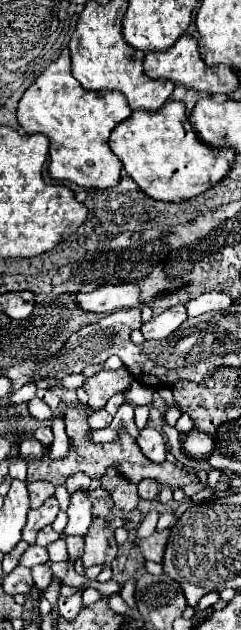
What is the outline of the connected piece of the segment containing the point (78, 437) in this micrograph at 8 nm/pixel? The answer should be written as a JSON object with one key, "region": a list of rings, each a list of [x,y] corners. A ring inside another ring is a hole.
{"region":[[[68,410],[66,412],[66,434],[70,438],[70,454],[64,458],[64,460],[50,460],[48,456],[44,456],[44,460],[38,460],[38,462],[28,462],[28,476],[26,476],[26,482],[38,482],[38,480],[48,480],[52,482],[54,486],[58,484],[64,484],[68,476],[76,474],[76,472],[84,472],[88,474],[90,478],[102,478],[102,474],[106,472],[108,466],[118,466],[118,470],[132,482],[140,482],[144,478],[154,478],[158,482],[162,482],[164,486],[170,486],[172,490],[174,488],[182,488],[186,484],[192,484],[192,482],[200,482],[200,478],[196,474],[190,474],[186,472],[184,468],[178,468],[176,464],[170,464],[170,462],[162,462],[162,464],[154,464],[150,462],[138,448],[136,440],[130,438],[128,434],[120,434],[120,438],[116,442],[106,442],[106,444],[90,444],[86,440],[86,432],[88,432],[88,424],[86,424],[86,412],[84,410]]]}

